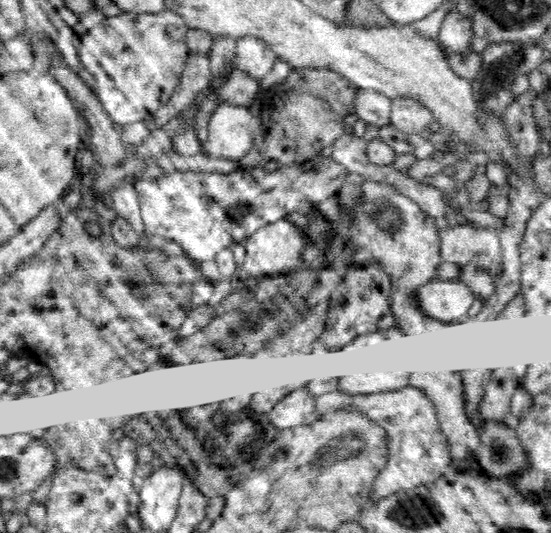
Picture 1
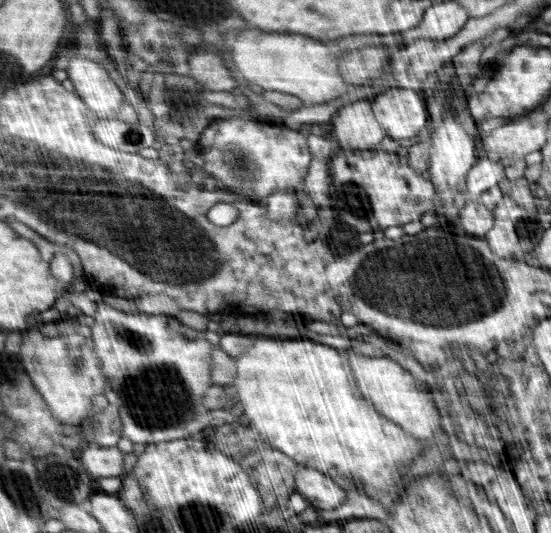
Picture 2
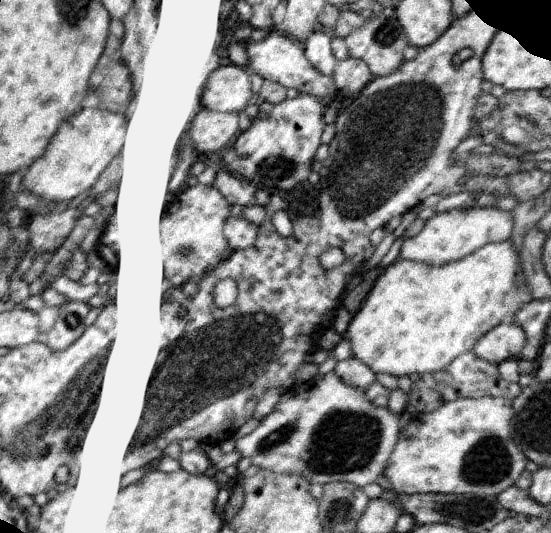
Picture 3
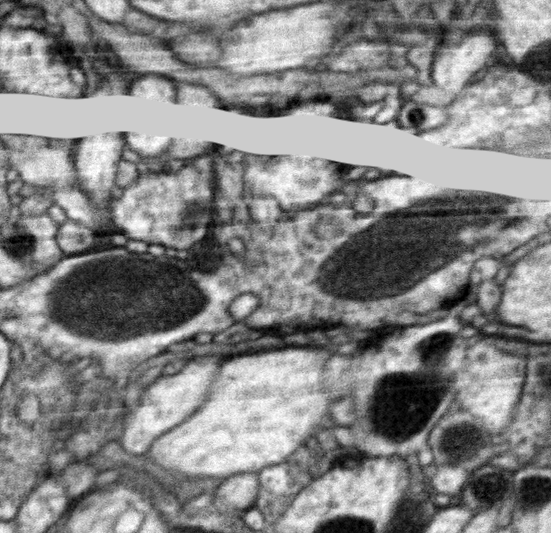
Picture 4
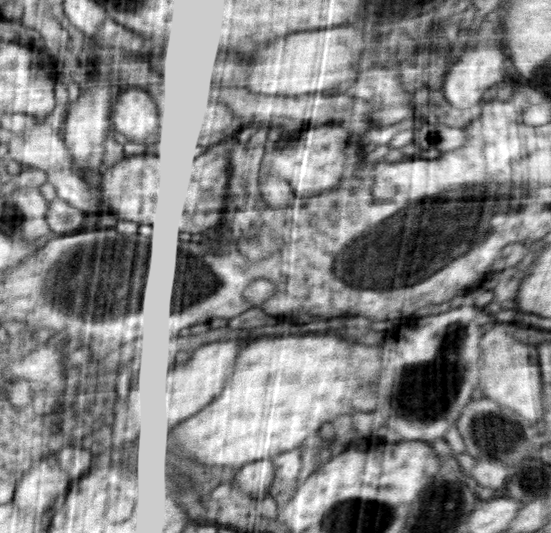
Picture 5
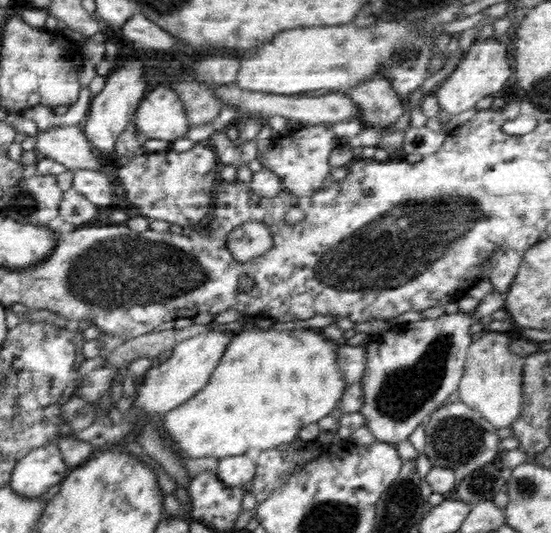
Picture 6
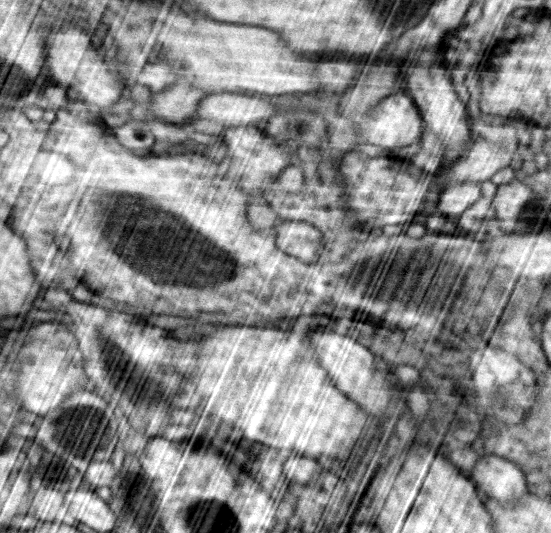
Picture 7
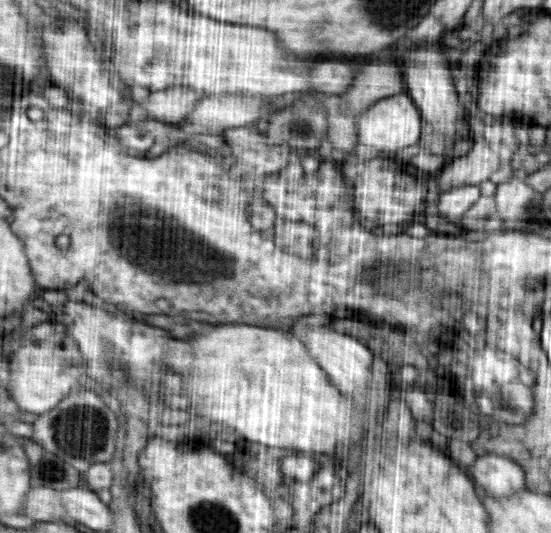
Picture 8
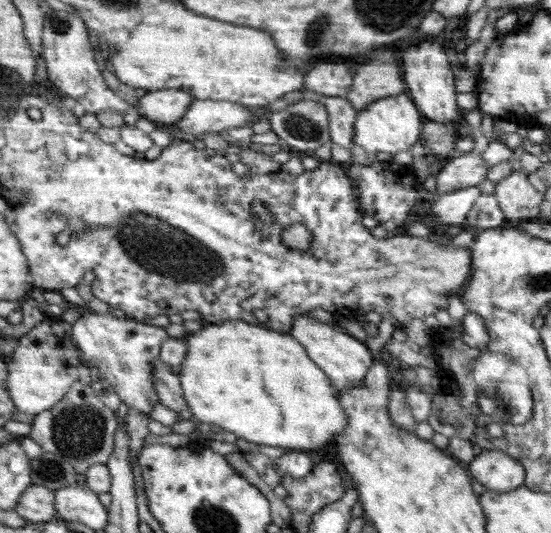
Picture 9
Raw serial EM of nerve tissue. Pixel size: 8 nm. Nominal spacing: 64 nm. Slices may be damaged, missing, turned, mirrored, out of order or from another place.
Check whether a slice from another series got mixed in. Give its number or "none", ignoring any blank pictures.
1

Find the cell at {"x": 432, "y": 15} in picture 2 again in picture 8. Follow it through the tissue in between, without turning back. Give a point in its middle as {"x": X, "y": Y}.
{"x": 450, "y": 8}

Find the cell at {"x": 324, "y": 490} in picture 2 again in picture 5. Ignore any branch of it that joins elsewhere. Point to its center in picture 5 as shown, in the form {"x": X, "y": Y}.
{"x": 254, "y": 479}

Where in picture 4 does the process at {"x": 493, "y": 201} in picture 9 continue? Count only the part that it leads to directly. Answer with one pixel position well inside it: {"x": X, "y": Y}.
{"x": 74, "y": 239}

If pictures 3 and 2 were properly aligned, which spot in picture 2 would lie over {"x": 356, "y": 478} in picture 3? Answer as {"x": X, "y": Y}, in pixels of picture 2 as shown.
{"x": 127, "y": 425}

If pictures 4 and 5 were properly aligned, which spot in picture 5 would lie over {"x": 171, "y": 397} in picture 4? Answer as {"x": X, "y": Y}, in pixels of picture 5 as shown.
{"x": 185, "y": 384}

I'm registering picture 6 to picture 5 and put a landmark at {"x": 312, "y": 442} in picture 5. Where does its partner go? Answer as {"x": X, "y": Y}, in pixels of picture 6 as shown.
{"x": 294, "y": 442}

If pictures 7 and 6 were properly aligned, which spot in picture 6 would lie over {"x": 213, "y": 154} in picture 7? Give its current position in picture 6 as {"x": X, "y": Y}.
{"x": 342, "y": 157}

